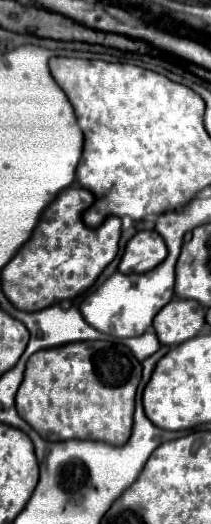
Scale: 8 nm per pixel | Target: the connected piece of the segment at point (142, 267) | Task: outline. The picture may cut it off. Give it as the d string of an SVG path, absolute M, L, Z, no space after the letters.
M139 231L125 245L119 271L145 273L157 267L167 257L167 247L157 231Z

